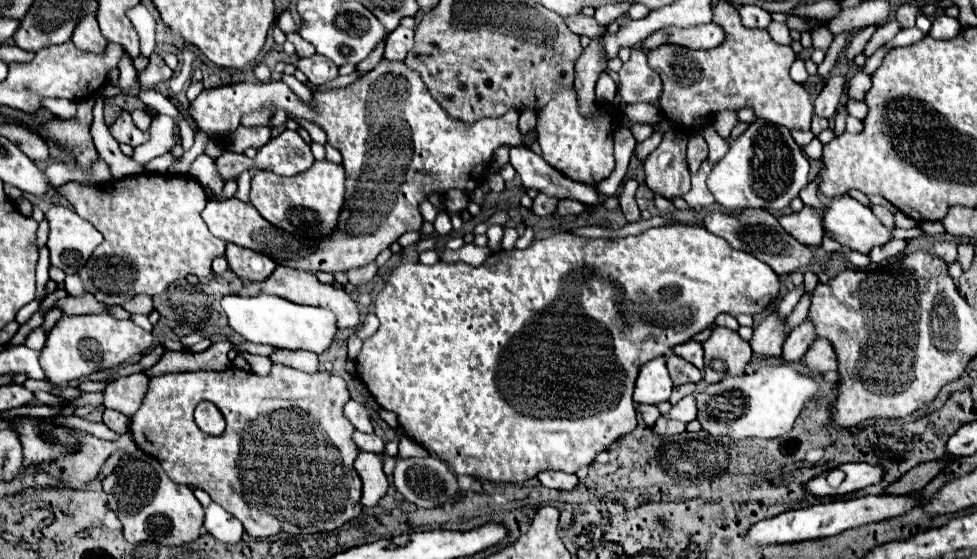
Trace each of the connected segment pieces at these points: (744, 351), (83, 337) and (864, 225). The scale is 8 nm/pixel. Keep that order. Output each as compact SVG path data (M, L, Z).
M714 326L712 336L704 346L704 380L718 382L726 376L744 374L746 364L752 358L752 348L738 332L722 326Z
M110 314L62 316L50 330L40 354L42 370L52 384L64 384L88 376L100 368L116 368L134 354L146 352L152 344L152 334L136 326L132 320L116 320Z
M848 194L830 200L830 206L824 212L824 226L836 242L862 254L868 254L874 246L882 246L890 240L890 230L872 214L872 210Z

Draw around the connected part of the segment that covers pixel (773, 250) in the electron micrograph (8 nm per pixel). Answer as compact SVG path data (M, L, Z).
M750 208L750 210L742 210L740 214L726 214L726 212L714 210L714 212L708 212L704 216L704 228L710 230L712 234L718 234L724 240L728 240L732 244L732 248L750 252L758 260L766 262L778 276L780 274L790 274L790 272L798 270L800 266L806 266L810 262L810 258L812 258L810 248L800 244L798 240L794 240L778 224L778 220L770 212L766 212L766 210Z

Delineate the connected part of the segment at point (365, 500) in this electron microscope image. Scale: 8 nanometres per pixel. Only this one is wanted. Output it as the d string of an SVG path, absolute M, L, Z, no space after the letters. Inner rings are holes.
M358 452L354 468L362 480L362 506L376 506L388 490L388 480L382 472L380 456L372 452Z

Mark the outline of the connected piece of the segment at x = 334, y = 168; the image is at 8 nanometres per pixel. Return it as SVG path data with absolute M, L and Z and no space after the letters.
M316 160L308 170L284 178L270 170L260 170L252 178L250 202L274 226L296 234L300 238L324 238L338 226L338 216L344 206L346 174L342 164L330 160Z

